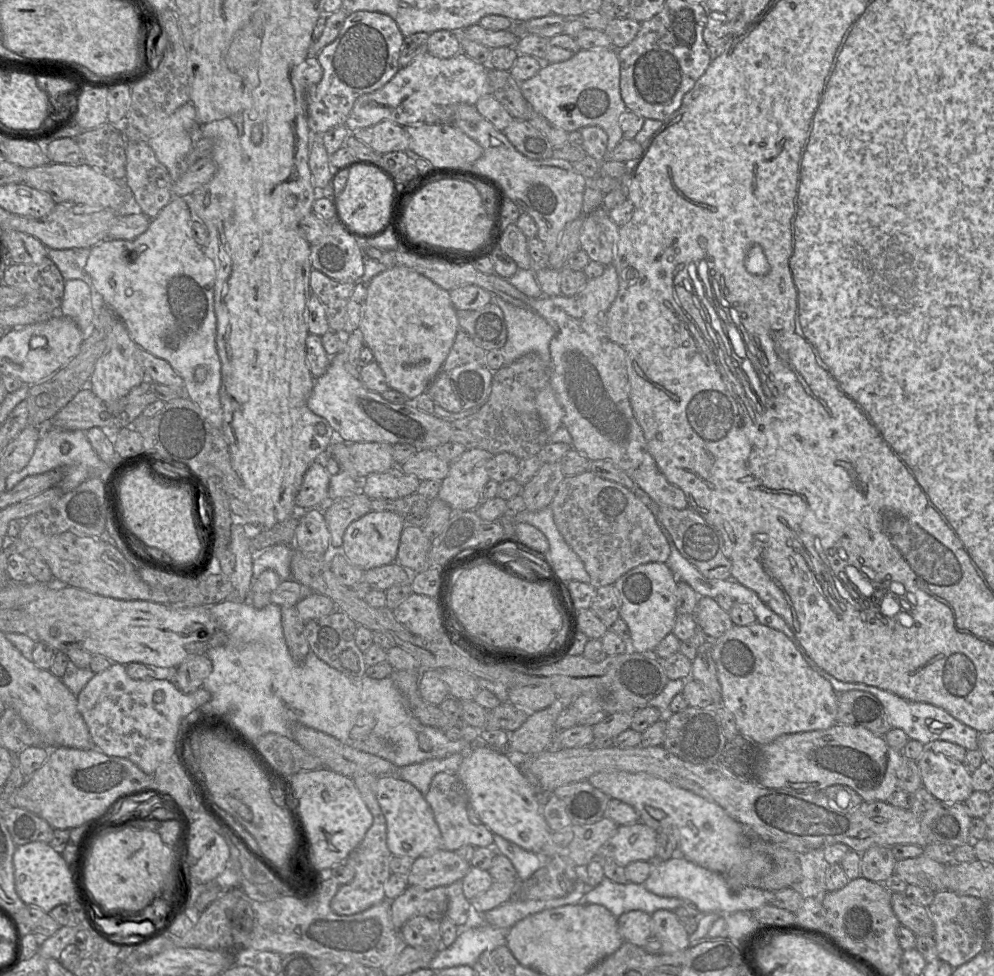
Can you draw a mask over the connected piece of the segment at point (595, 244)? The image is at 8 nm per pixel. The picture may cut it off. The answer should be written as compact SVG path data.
M604 208L584 216L580 234L580 249L589 259L604 266L612 265L619 227Z

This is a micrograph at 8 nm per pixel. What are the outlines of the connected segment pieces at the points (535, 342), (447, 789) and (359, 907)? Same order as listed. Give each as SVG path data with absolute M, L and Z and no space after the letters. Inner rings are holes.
M494 296L494 302L501 308L507 327L507 340L502 348L505 365L534 352L550 366L549 346L554 330L547 321L532 311L506 302L499 296Z
M437 773L430 784L425 800L430 805L442 835L442 847L456 851L462 846L494 847L493 832L484 824L474 825L468 818L468 799L457 774Z
M364 774L350 778L353 779L363 801L370 810L373 823L360 844L351 851L344 862L341 862L355 870L355 877L350 883L341 885L331 900L331 909L339 915L353 915L384 901L386 899L384 885L392 874L389 864L393 855L387 847L386 819L375 794L375 782L378 777L373 774Z

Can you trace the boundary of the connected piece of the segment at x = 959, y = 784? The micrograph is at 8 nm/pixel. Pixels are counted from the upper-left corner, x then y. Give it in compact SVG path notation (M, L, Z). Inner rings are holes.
M926 748L917 759L922 786L938 801L964 803L974 791L971 774L961 762Z

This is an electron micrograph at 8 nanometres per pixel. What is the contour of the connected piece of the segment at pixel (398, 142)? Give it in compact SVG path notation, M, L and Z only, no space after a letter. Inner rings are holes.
M388 120L351 134L380 155L409 149L409 137L405 128Z

